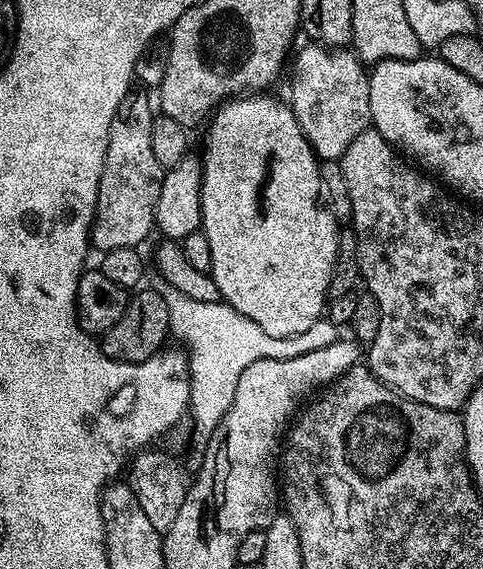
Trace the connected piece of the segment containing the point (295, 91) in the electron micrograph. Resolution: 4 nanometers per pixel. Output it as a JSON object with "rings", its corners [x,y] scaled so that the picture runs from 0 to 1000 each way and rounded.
{"rings":[[[638,74],[638,79],[615,90],[613,116],[605,123],[605,199],[617,207],[617,221],[638,244],[638,253],[656,276],[671,285],[696,285],[716,271],[725,250],[741,243],[741,236],[764,230],[770,218],[766,190],[764,128],[735,90],[712,84],[683,84],[660,74]]]}

